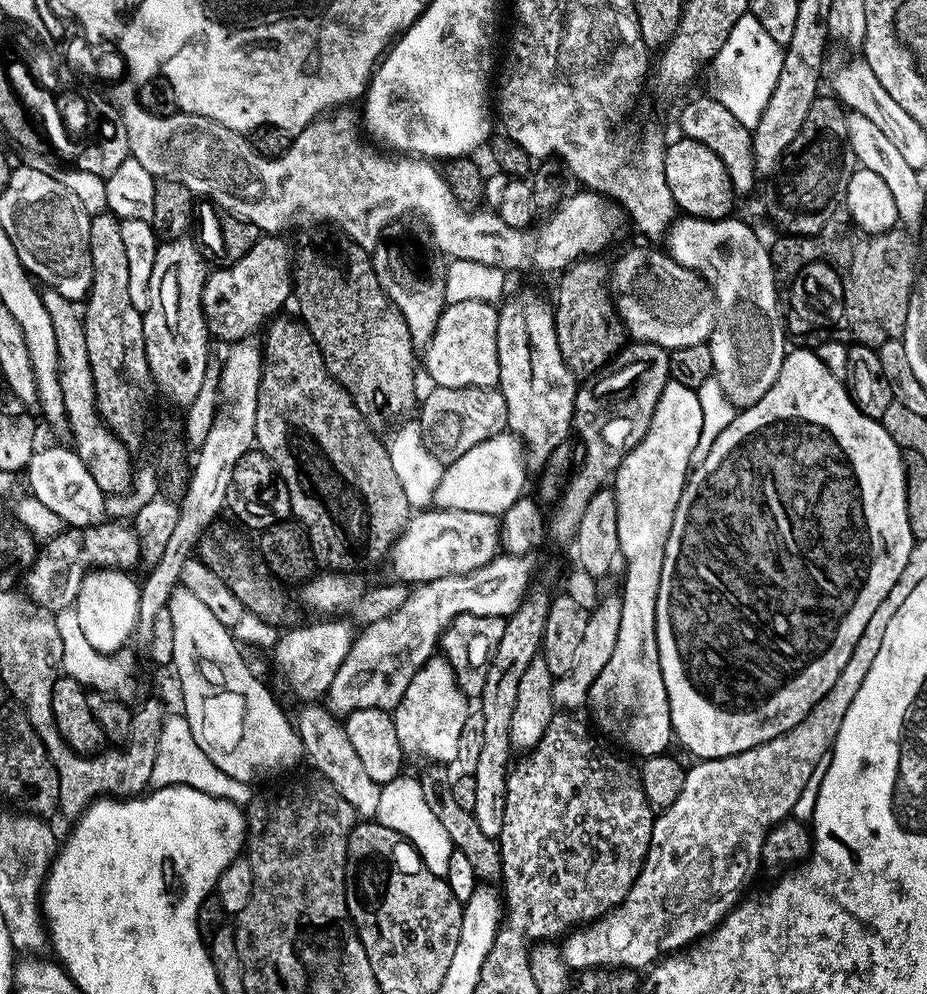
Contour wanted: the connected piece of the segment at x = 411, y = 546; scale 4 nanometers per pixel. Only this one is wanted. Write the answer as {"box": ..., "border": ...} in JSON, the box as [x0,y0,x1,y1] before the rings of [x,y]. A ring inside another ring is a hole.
{"box":[391,507,501,586],"border":[[[429,507],[429,512],[409,515],[408,525],[391,545],[392,572],[397,581],[409,586],[425,584],[447,576],[464,576],[468,572],[486,566],[501,551],[501,521],[490,514],[478,514],[470,510],[450,510],[449,508]]]}

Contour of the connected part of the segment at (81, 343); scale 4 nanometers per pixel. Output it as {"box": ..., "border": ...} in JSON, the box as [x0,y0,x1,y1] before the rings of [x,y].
{"box":[42,290,133,494],"border":[[[51,290],[45,291],[42,297],[46,314],[50,316],[50,322],[54,326],[60,363],[62,406],[68,419],[68,432],[70,437],[72,436],[71,447],[78,454],[78,458],[82,458],[86,470],[90,470],[94,482],[98,482],[98,486],[105,494],[129,491],[133,484],[133,453],[105,426],[99,412],[96,411],[96,395],[90,374],[90,360],[86,354],[86,336],[81,309],[73,301],[62,298],[62,294]]]}

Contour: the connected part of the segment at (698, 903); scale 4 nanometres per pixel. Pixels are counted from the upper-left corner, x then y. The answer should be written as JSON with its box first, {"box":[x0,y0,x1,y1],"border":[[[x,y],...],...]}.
{"box":[562,615,887,969],"border":[[[883,615],[873,616],[866,630],[862,630],[862,638],[858,638],[858,646],[854,646],[850,662],[842,666],[838,682],[830,686],[827,694],[817,702],[814,710],[810,710],[810,714],[806,714],[806,718],[802,718],[802,722],[798,722],[798,726],[733,756],[713,760],[697,759],[685,771],[682,794],[678,794],[678,798],[674,798],[674,802],[653,819],[652,837],[644,865],[625,900],[600,919],[585,923],[563,937],[562,951],[569,969],[647,969],[665,954],[679,953],[707,936],[740,903],[745,895],[744,887],[751,882],[756,867],[761,867],[760,851],[766,834],[778,822],[789,819],[795,813],[792,811],[803,798],[808,783],[810,788],[818,769],[829,759],[832,745],[838,738],[838,730],[842,730],[842,718],[846,718],[846,710],[850,710],[854,694],[858,694],[874,663],[874,657],[882,647],[882,634],[886,634],[887,625]]]}

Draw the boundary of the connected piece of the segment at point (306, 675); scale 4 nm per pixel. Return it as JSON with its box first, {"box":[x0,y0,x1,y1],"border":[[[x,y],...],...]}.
{"box":[270,618,354,702],"border":[[[324,618],[321,624],[308,624],[305,628],[292,626],[288,632],[279,637],[270,656],[276,659],[276,668],[288,679],[288,688],[300,699],[300,702],[316,702],[327,693],[338,666],[346,658],[354,639],[354,628],[351,623],[343,624],[340,618]]]}

